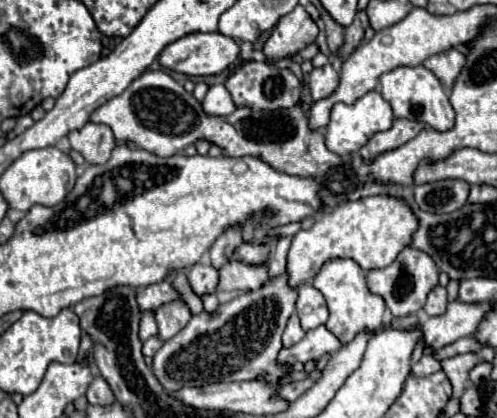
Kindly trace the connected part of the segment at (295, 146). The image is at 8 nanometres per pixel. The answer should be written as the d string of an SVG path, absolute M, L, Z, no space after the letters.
M163 70L143 72L137 80L133 80L129 84L129 88L125 88L125 92L121 92L113 100L105 102L103 106L99 106L91 114L91 122L107 124L113 130L117 140L121 140L121 142L131 140L139 148L145 148L149 152L157 152L157 156L173 156L173 154L181 152L185 146L195 144L199 138L205 138L217 146L221 146L223 154L227 154L227 156L257 156L263 162L267 162L269 166L273 166L275 170L281 170L287 174L299 174L299 176L313 176L317 180L323 180L331 166L343 164L341 156L327 150L327 146L323 142L323 132L313 130L309 126L309 116L303 112L301 104L295 104L291 108L291 112L289 110L255 112L251 108L237 108L233 114L229 114L225 118L215 118L215 116L207 116L201 108L201 102L195 100L193 94L185 92L185 88Z

